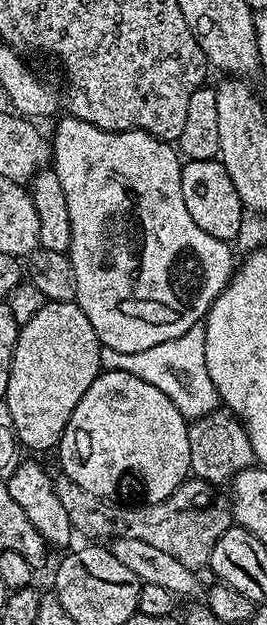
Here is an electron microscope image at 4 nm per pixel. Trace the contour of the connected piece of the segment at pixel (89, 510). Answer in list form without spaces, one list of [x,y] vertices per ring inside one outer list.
[[[64,477],[54,482],[53,488],[63,509],[67,509],[67,517],[78,536],[86,535],[89,541],[133,537],[135,541],[147,541],[147,545],[163,549],[163,553],[171,553],[175,561],[194,569],[208,568],[215,541],[219,541],[219,537],[223,537],[223,533],[234,526],[230,500],[226,496],[224,499],[212,482],[194,477],[181,483],[179,489],[167,497],[167,501],[144,505],[122,505],[117,501],[100,499],[98,495],[87,493],[75,485],[75,481]]]

